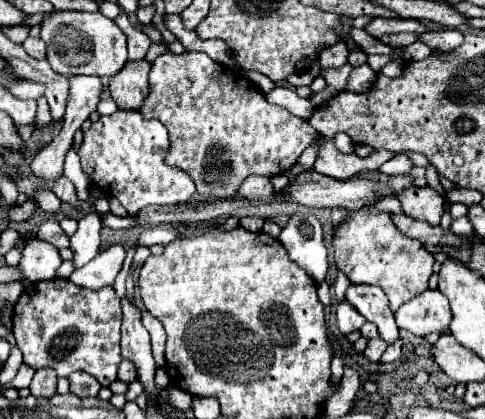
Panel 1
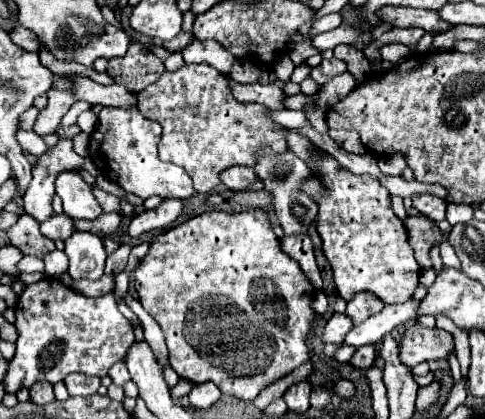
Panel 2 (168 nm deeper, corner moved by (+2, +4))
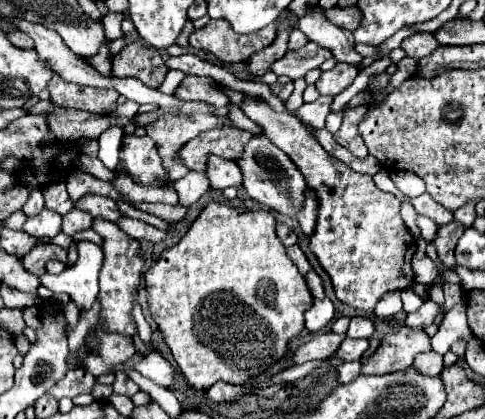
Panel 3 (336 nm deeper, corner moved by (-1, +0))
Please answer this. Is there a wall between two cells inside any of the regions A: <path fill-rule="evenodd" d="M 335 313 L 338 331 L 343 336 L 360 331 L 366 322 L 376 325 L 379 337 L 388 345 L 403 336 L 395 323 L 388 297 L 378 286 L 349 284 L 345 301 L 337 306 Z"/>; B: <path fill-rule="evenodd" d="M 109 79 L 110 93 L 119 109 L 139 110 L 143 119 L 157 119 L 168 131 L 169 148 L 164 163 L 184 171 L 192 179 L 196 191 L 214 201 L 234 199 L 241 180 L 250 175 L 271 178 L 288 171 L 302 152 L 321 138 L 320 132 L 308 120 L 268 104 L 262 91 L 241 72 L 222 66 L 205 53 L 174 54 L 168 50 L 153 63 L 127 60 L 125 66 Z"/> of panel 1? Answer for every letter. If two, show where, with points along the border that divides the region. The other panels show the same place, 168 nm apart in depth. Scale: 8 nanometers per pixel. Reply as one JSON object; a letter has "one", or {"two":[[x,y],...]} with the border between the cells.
{"A":{"two":[[345,299],[356,310],[366,321]]},"B":{"two":[[151,63],[148,71],[148,91],[139,109]]}}

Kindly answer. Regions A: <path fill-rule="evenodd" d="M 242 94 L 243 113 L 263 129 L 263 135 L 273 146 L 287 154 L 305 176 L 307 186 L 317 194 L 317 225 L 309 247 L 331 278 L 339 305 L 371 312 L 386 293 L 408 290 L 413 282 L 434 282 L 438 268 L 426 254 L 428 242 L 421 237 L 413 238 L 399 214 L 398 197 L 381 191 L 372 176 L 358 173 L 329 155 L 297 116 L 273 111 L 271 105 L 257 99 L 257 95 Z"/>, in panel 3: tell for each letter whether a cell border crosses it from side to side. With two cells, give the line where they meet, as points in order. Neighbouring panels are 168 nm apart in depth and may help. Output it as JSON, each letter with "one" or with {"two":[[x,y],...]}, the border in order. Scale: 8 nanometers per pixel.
{"A":{"two":[[416,239],[416,248],[411,259],[414,281]]}}

